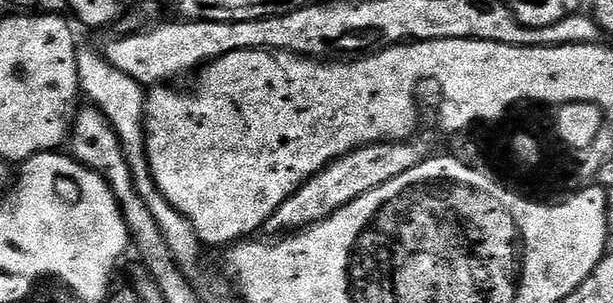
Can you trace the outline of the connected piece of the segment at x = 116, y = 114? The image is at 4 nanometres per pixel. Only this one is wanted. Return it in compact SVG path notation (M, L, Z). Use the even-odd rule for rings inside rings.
M81 50L78 54L78 73L80 74L80 90L83 98L91 106L98 108L110 121L110 125L118 133L120 142L124 144L124 156L132 170L136 192L142 201L146 201L146 207L150 213L154 213L154 221L170 249L177 267L190 281L196 281L200 275L200 250L202 244L194 225L190 225L188 218L174 209L170 201L158 189L154 181L151 169L148 168L148 154L144 148L144 101L145 88L138 81L126 77L112 63L104 58L103 54Z

